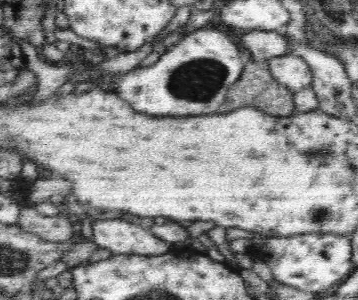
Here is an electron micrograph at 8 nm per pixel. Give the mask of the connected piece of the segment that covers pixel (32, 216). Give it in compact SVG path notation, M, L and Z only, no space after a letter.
M35 206L24 207L19 213L16 225L43 241L66 243L71 241L74 235L73 223L63 212L56 216L44 216Z

